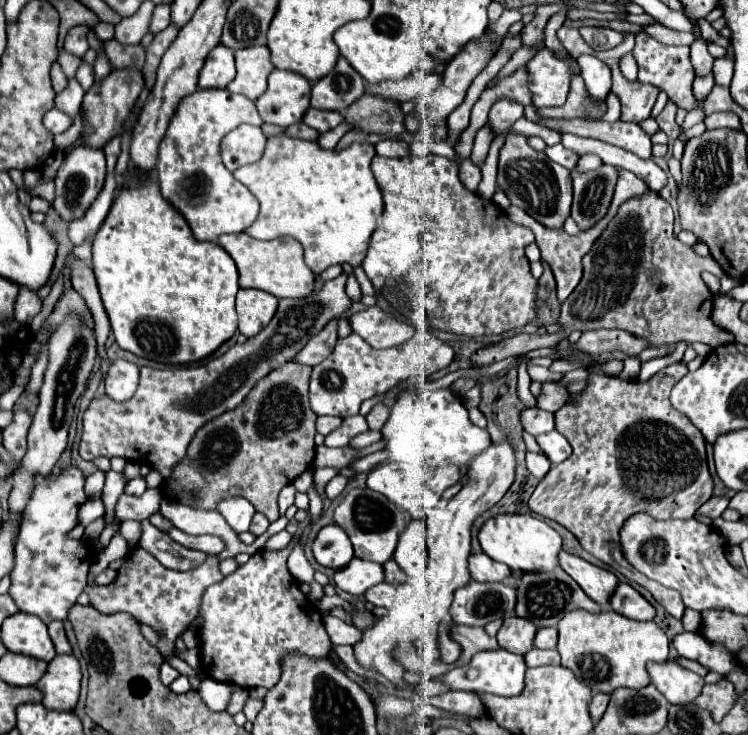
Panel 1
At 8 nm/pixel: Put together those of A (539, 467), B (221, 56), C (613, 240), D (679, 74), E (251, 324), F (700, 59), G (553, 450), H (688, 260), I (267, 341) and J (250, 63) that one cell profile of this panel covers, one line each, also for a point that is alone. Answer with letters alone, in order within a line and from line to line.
A
B
C H
D
E
F
G
I
J

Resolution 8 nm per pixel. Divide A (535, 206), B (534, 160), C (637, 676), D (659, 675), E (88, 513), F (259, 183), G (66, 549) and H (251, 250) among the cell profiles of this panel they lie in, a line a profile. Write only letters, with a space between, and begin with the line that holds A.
A B
C
D
E
F
G
H

